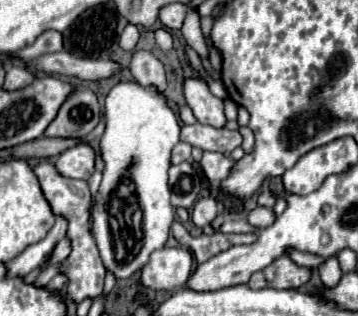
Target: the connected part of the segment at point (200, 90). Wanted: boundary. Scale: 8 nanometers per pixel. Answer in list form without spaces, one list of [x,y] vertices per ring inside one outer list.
[[[187,78],[183,94],[185,94],[185,100],[191,106],[195,118],[201,124],[207,124],[207,126],[213,126],[213,128],[225,126],[227,118],[223,114],[223,100],[219,100],[211,94],[205,80]]]

